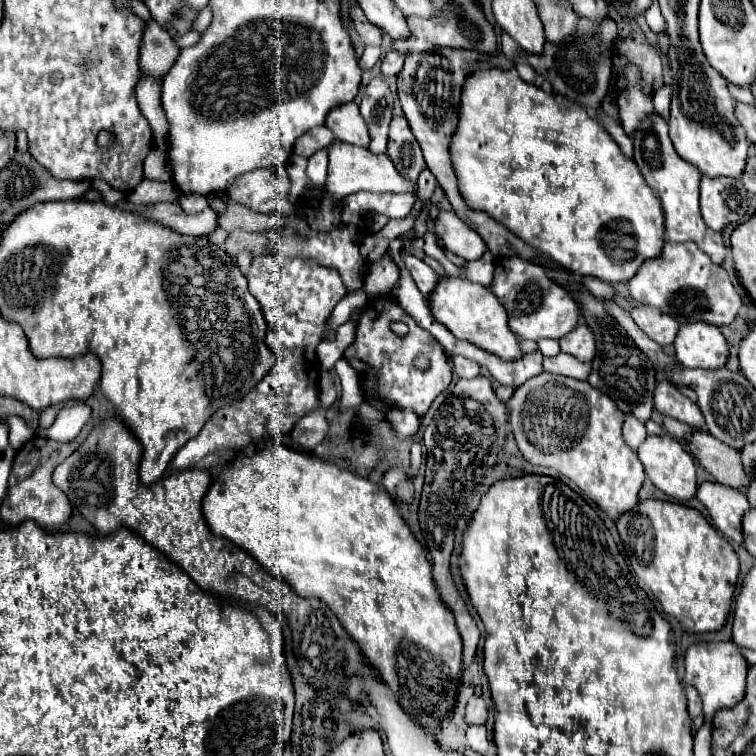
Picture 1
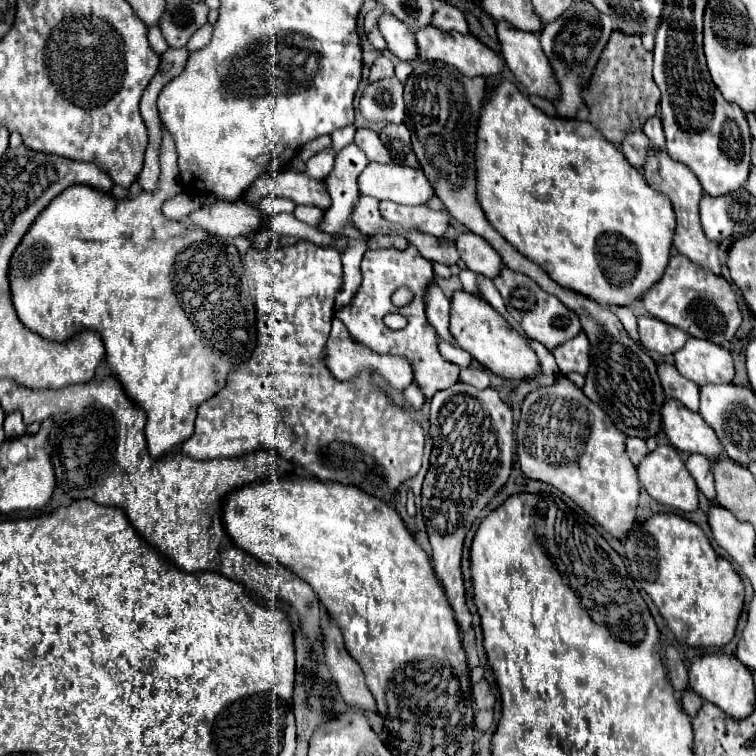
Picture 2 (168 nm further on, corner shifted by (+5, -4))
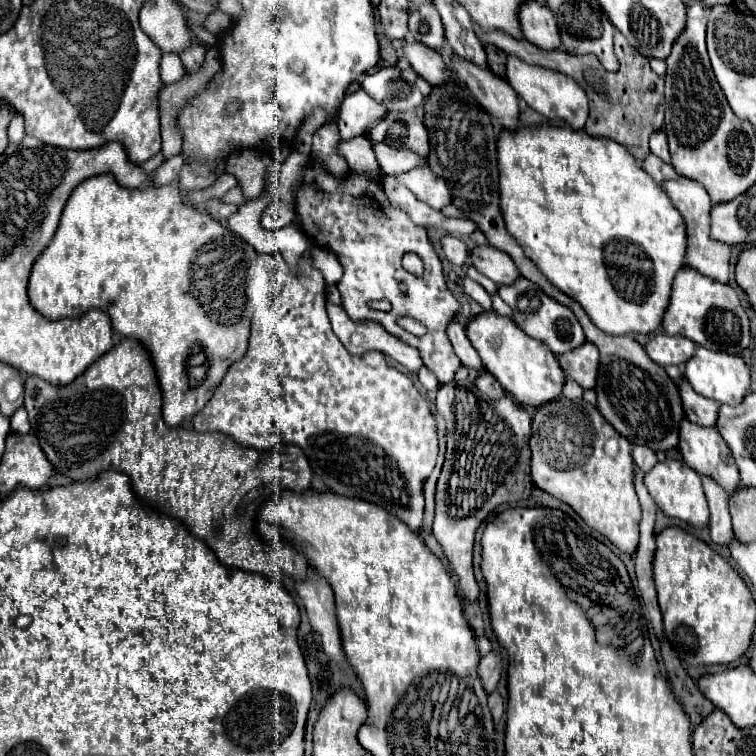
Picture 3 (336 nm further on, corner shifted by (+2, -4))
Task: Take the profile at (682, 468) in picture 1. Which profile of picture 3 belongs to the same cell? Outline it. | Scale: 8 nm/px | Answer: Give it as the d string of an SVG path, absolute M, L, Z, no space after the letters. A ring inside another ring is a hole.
M666 458L664 462L658 462L650 472L646 472L644 486L648 488L648 492L650 492L652 500L656 502L656 506L666 516L686 520L694 526L706 526L708 524L710 514L708 514L708 502L706 502L704 490L702 490L702 478L688 464L684 464L680 460L672 460L672 458Z

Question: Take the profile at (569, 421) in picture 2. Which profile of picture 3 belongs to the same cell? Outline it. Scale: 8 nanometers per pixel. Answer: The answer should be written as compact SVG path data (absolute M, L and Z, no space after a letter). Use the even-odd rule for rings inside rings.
M560 396L552 402L542 404L534 418L532 418L532 438L530 438L530 450L532 450L532 462L530 472L532 480L538 488L544 492L560 498L562 502L570 504L580 518L594 530L598 530L602 536L606 536L614 546L620 550L632 554L638 546L638 522L642 516L640 502L634 490L634 460L632 460L632 444L612 428L600 416L596 406L584 402L584 400L570 400L566 396ZM612 438L618 440L618 452L612 456Z

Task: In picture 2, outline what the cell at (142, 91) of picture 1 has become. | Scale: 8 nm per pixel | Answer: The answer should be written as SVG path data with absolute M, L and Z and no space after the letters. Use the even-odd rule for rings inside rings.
M163 128L163 142L161 142L161 180L157 184L157 192L141 192L135 198L113 198L111 194L97 192L97 188L85 188L85 184L67 188L61 192L45 210L43 214L35 220L35 224L29 228L21 244L17 246L13 258L11 258L11 268L9 268L9 280L11 280L11 296L13 296L13 306L17 310L19 320L33 332L41 334L47 340L67 340L75 332L81 330L95 330L103 336L103 344L107 350L107 362L109 370L117 380L123 384L125 392L129 398L139 404L147 412L147 424L145 424L145 436L147 436L147 446L149 454L153 458L159 458L161 454L167 454L171 448L183 444L193 434L195 428L195 418L197 418L197 408L215 396L221 386L225 386L225 378L235 364L247 362L251 352L255 350L257 342L257 330L255 330L255 282L249 272L249 268L243 262L243 255L231 244L231 240L213 236L205 232L203 228L189 226L187 222L179 220L169 220L163 216L161 206L165 200L177 196L183 192L181 180L177 180L177 152L175 152L175 142L171 134Z

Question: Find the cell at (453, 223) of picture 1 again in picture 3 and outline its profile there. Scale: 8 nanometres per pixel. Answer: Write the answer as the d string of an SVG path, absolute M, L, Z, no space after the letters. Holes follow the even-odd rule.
M476 246L470 250L470 262L476 266L480 274L490 278L494 284L512 284L520 272L516 272L516 266L512 264L512 258L494 248L494 246Z

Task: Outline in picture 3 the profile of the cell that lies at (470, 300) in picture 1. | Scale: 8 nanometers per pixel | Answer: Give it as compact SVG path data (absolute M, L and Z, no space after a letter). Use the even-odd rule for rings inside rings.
M482 312L468 322L466 336L480 354L484 368L496 376L496 380L500 380L500 384L514 396L516 402L538 408L542 402L554 400L562 394L564 372L556 356L544 342L530 338L524 330L520 330L514 320L496 312Z

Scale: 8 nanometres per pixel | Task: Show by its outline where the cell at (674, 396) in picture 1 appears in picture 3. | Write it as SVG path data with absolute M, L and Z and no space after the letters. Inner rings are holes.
M682 418L678 448L690 468L712 476L726 492L734 492L740 486L732 452L716 428L706 428Z

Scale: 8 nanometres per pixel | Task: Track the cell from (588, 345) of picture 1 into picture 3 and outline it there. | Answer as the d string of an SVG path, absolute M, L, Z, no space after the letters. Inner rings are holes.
M584 342L568 354L560 354L558 362L566 376L576 380L582 388L594 388L598 374L598 348L592 342Z

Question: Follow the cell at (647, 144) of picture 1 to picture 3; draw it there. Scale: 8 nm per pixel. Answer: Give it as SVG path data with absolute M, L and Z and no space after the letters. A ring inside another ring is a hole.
M678 176L672 180L664 180L662 182L662 190L670 196L672 204L678 208L678 212L682 214L684 222L686 222L686 238L688 238L688 248L686 248L686 264L696 268L700 274L710 276L718 282L728 282L730 278L730 246L724 242L716 242L710 238L710 196L704 190L704 186L696 180L690 180L686 176Z

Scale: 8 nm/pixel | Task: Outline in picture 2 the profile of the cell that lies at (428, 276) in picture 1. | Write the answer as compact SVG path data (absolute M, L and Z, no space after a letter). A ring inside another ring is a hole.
M433 282L429 292L427 292L427 318L429 322L435 326L437 334L449 342L449 344L455 344L451 332L449 332L449 308L451 308L451 302L445 298L445 294L441 292L441 288Z

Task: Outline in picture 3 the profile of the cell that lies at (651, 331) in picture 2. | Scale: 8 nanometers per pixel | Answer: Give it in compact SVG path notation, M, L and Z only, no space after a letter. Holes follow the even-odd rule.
M658 330L648 336L644 350L660 366L668 366L668 364L678 366L692 356L692 352L696 350L696 344L692 344L692 340L684 336L668 336L666 332Z

